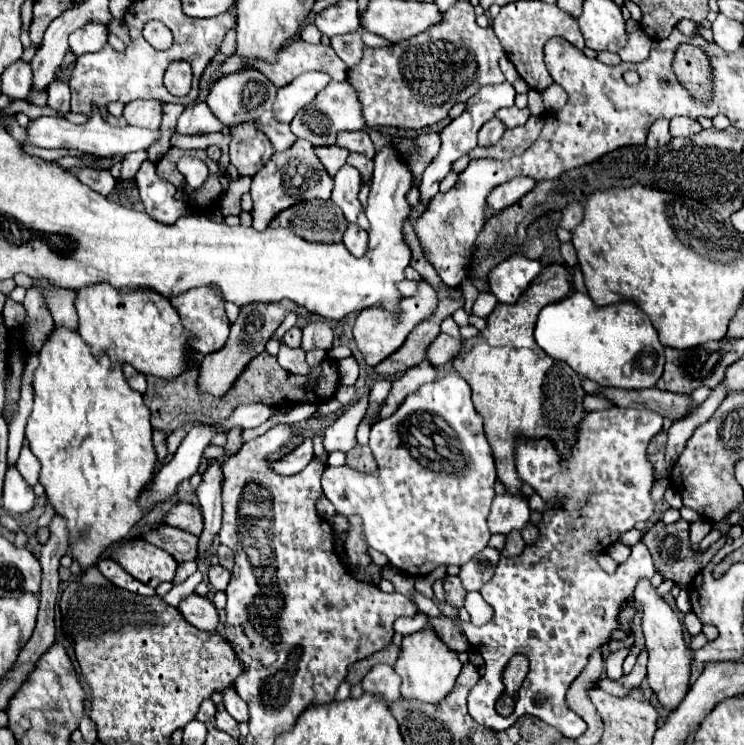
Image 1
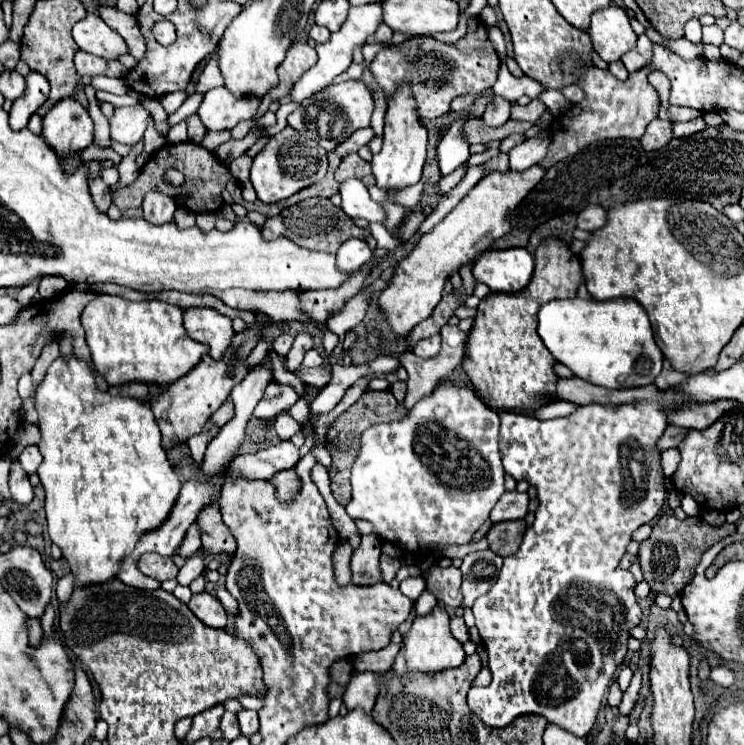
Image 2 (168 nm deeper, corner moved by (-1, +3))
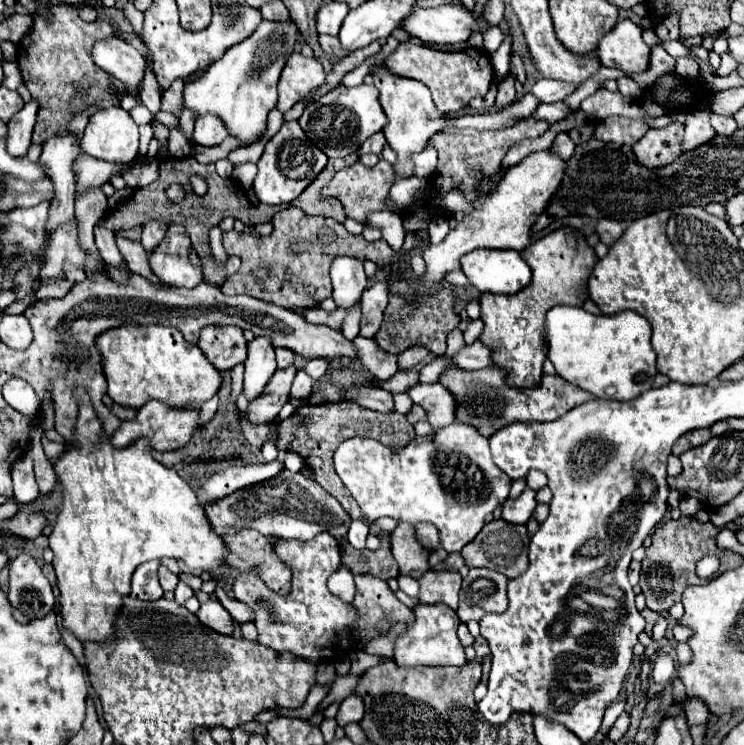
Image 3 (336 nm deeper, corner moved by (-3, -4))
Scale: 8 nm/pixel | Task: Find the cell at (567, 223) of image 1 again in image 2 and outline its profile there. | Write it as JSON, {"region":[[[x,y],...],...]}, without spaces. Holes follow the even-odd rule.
{"region":[[[589,205],[585,207],[577,217],[577,227],[585,231],[597,231],[605,225],[607,211],[601,205]]]}

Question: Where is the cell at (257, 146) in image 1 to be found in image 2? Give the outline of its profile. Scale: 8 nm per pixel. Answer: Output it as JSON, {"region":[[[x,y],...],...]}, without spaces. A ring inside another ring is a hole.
{"region":[[[241,155],[241,157],[237,157],[237,159],[233,159],[231,163],[229,163],[229,171],[233,173],[233,177],[237,179],[237,181],[247,181],[249,179],[249,169],[251,169],[251,163],[253,163],[253,159],[251,157],[247,157],[247,155]]]}

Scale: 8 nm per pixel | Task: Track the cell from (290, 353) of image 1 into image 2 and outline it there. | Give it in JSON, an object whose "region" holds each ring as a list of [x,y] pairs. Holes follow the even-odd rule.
{"region":[[[301,367],[301,377],[307,385],[315,387],[315,389],[323,389],[329,381],[331,381],[331,367],[317,367],[317,369],[307,369],[307,367]]]}

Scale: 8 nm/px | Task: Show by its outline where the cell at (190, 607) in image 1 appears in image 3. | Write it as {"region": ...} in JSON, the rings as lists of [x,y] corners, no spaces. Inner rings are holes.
{"region":[[[211,598],[207,602],[201,604],[197,618],[211,630],[219,632],[219,634],[233,634],[235,622],[231,618],[231,614],[221,606],[221,602],[217,598]]]}

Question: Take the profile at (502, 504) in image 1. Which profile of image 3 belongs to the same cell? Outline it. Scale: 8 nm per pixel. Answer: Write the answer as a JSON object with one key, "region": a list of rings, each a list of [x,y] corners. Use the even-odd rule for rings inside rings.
{"region":[[[525,488],[525,492],[517,500],[509,498],[503,504],[501,516],[503,516],[505,522],[511,522],[511,524],[527,524],[527,520],[531,518],[535,506],[537,506],[535,492],[531,488]]]}

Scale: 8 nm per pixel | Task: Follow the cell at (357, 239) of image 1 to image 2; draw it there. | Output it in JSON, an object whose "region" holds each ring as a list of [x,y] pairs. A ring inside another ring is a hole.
{"region":[[[353,237],[339,247],[335,257],[337,257],[337,269],[341,269],[341,273],[355,273],[363,263],[367,263],[373,257],[373,251],[365,241]]]}

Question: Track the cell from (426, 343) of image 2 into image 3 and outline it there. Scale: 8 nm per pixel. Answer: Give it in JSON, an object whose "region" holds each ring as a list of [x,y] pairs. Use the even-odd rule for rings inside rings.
{"region":[[[413,346],[413,348],[405,350],[405,352],[399,356],[399,368],[401,368],[401,370],[411,370],[411,368],[415,368],[417,364],[421,364],[427,356],[429,356],[429,350],[427,350],[425,346]]]}

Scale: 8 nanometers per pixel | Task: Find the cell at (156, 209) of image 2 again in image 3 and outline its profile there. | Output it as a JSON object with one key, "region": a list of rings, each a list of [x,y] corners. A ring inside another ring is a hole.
{"region":[[[149,220],[145,226],[143,226],[143,248],[155,248],[163,236],[167,232],[167,224],[165,222],[159,222],[159,220]]]}

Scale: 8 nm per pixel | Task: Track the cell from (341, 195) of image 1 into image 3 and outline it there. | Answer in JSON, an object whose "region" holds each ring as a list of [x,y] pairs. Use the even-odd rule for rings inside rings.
{"region":[[[387,210],[385,212],[369,212],[365,224],[373,226],[373,228],[379,228],[383,238],[389,242],[389,246],[393,250],[401,250],[405,232],[403,232],[401,216],[397,212],[387,212]]]}

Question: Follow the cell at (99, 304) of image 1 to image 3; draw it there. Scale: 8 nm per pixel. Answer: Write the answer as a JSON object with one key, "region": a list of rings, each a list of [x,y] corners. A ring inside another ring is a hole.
{"region":[[[129,324],[101,332],[95,338],[101,354],[101,368],[109,384],[109,396],[121,406],[141,408],[149,400],[161,400],[169,406],[187,406],[191,402],[205,402],[213,398],[221,386],[221,374],[187,340],[177,328],[161,324]]]}

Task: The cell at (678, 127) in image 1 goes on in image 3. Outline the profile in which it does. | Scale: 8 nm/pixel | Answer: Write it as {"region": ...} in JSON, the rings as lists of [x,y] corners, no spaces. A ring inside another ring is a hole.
{"region":[[[695,108],[695,112],[687,114],[685,138],[681,144],[683,150],[697,148],[699,144],[705,144],[707,140],[711,140],[715,136],[715,130],[709,124],[709,116],[711,116],[709,108]]]}

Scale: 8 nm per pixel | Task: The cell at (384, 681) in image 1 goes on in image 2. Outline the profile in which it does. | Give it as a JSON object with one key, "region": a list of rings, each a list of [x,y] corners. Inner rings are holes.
{"region":[[[357,673],[351,677],[345,693],[343,693],[343,703],[349,711],[361,707],[367,715],[371,713],[373,705],[375,705],[375,699],[377,699],[377,693],[379,693],[379,675],[377,673]]]}

